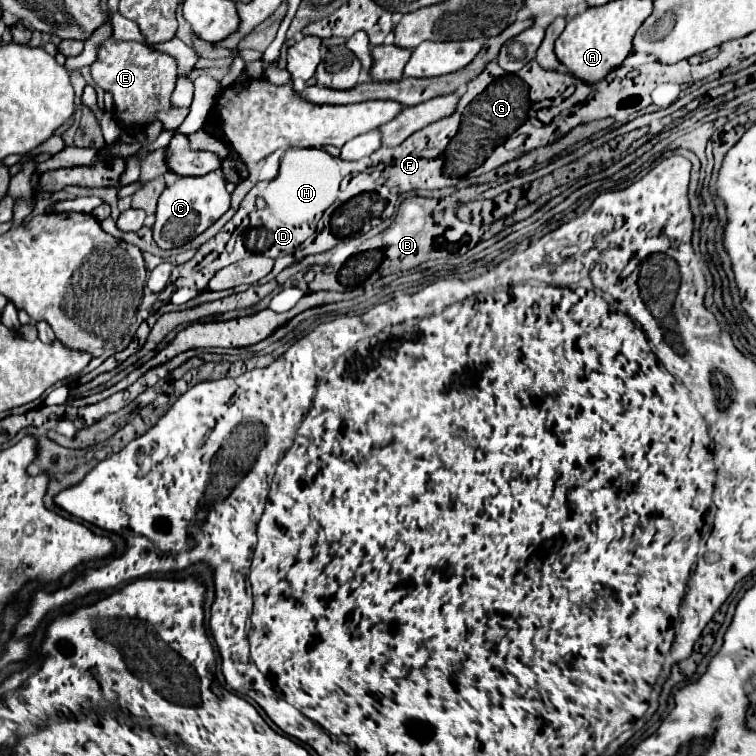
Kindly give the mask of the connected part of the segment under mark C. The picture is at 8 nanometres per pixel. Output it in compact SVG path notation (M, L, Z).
M220 169L202 177L178 177L176 183L166 187L158 199L156 221L152 225L154 241L160 249L182 247L190 239L204 233L228 209L230 209L230 193L226 189L224 173Z

